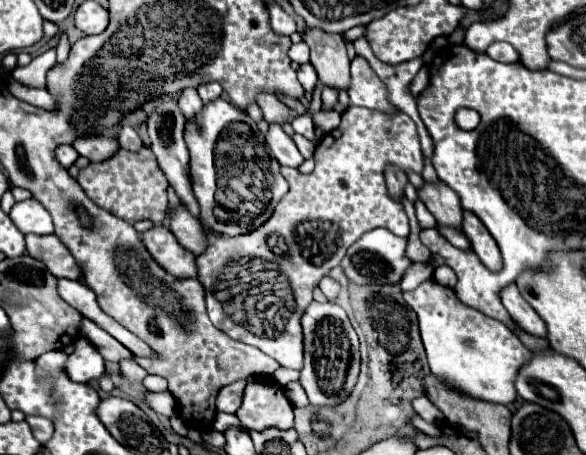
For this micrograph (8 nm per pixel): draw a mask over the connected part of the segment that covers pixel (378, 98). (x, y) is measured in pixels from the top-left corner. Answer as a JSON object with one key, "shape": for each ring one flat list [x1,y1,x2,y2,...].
{"shape":[[359,56,351,62,349,98,351,98,351,104,355,106,367,106,371,110,393,112,393,106,387,100,385,84,377,78,377,74,371,70,367,60]]}

